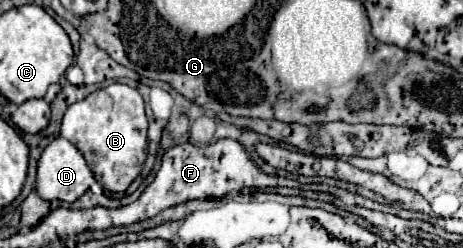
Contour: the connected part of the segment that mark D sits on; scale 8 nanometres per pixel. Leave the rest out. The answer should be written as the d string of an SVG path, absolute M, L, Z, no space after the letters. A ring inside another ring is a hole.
M58 136L56 140L52 140L52 142L42 150L42 156L40 156L40 160L38 160L36 192L38 192L44 200L74 202L74 200L80 198L92 184L94 184L94 176L92 176L90 168L86 166L84 156L80 154L80 150L78 150L72 142L68 142L66 138Z

